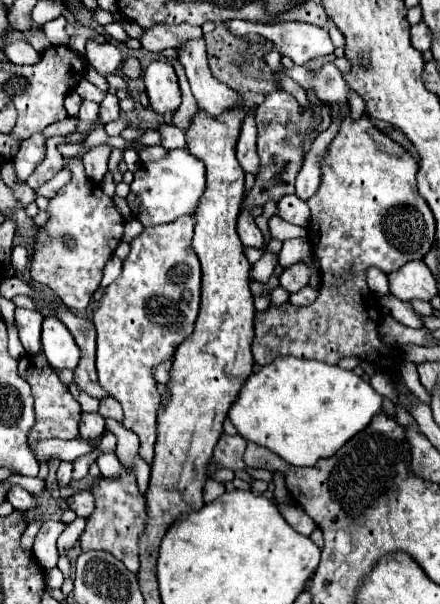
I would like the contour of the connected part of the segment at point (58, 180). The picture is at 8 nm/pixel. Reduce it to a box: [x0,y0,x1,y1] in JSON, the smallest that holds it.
[36,169,70,199]

